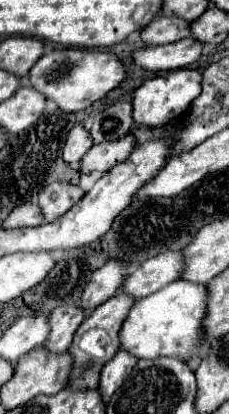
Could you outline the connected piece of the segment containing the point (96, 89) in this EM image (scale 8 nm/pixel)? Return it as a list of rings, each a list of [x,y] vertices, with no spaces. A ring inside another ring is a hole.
[[[55,49],[43,55],[33,69],[29,71],[31,85],[43,93],[47,99],[55,101],[61,111],[73,113],[89,107],[93,101],[105,97],[125,79],[125,67],[121,61],[103,51],[85,51],[85,49]]]

